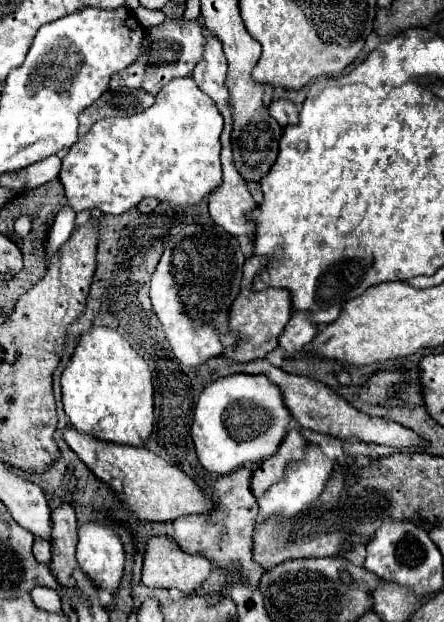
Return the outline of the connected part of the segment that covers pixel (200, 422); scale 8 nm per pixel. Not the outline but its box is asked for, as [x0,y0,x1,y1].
[191,374,293,474]

